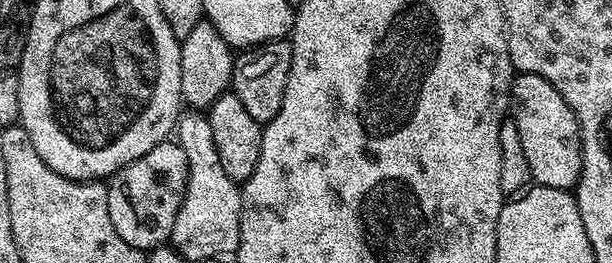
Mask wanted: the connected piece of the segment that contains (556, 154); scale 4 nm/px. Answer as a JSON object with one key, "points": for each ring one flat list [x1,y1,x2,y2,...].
{"points":[[520,73,511,82,510,120,517,123,521,147,529,163,534,184,558,189,574,190,583,170,583,144,579,134,579,120,573,115,569,103,557,95,557,87,541,75]]}

